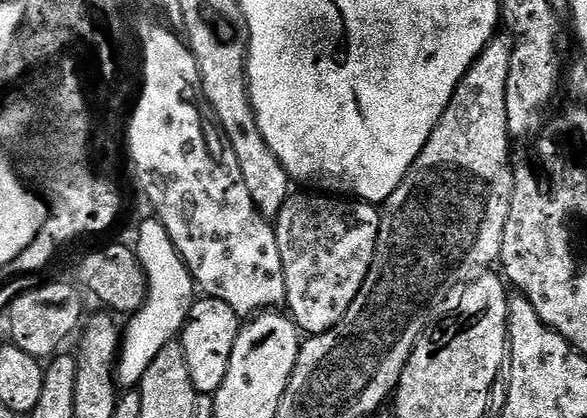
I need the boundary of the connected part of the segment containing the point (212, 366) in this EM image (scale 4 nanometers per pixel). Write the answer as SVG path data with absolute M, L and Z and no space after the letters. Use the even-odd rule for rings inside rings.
M200 297L193 302L186 315L180 343L184 348L184 359L188 365L188 376L194 389L204 397L215 394L226 377L226 369L230 361L232 346L236 340L238 330L238 316L230 305L217 299Z

